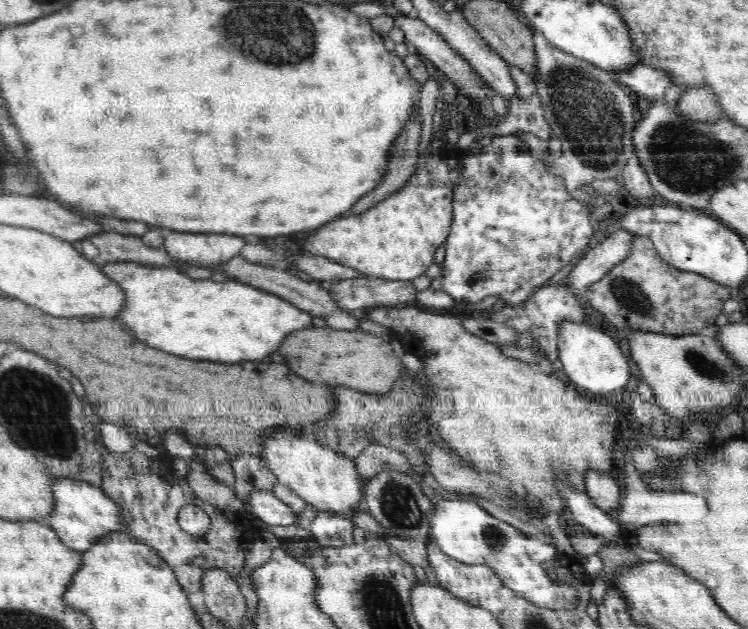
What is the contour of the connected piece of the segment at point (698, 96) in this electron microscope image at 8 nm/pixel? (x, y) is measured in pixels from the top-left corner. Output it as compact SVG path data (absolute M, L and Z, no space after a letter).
M691 88L680 94L674 108L678 113L684 114L688 119L715 123L724 118L724 111L718 105L716 93L708 88Z

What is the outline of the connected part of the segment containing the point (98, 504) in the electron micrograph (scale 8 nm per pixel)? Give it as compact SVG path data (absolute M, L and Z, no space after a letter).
M52 478L52 491L55 496L54 512L48 516L45 524L50 525L62 543L78 552L90 550L94 542L102 540L106 534L125 532L126 521L120 510L100 487L84 481L66 478Z

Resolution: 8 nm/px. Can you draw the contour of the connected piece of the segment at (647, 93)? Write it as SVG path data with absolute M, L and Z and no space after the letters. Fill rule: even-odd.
M639 64L624 72L614 72L613 76L620 84L629 86L632 90L644 96L648 102L662 99L664 92L672 86L672 77L662 69Z

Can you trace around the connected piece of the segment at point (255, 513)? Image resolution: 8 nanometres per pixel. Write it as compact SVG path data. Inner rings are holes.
M254 490L249 500L251 518L260 519L274 526L290 526L296 522L296 513L282 500L278 500L272 491Z

